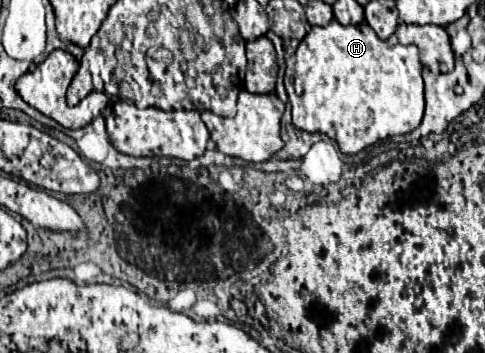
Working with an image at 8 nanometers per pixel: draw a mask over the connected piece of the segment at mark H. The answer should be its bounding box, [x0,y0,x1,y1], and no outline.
[284,21,423,153]

